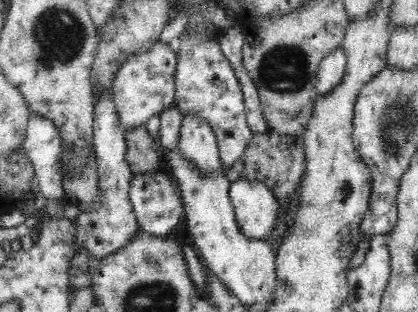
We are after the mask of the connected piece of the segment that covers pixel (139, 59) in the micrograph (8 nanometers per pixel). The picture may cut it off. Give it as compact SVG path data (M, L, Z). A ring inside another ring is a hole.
M158 39L149 51L128 55L123 60L114 77L111 91L120 115L120 125L127 132L144 125L151 116L159 115L168 106L175 104L176 63L177 53L162 39Z

